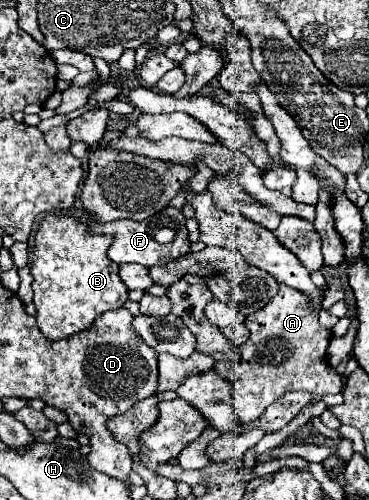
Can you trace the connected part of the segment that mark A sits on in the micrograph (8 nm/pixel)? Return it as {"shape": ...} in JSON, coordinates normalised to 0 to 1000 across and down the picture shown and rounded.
{"shape":[[[759,570],[753,590],[721,614],[710,614],[688,630],[667,634],[667,654],[678,662],[678,674],[667,686],[656,686],[656,694],[640,698],[634,718],[629,722],[585,722],[585,730],[580,730],[580,742],[623,762],[629,798],[634,798],[634,810],[650,826],[650,838],[661,846],[678,850],[683,842],[705,838],[710,826],[721,822],[721,814],[737,810],[748,798],[759,798],[780,782],[802,782],[802,778],[835,782],[846,790],[846,802],[835,810],[851,810],[878,794],[878,786],[867,778],[889,778],[889,786],[927,782],[927,754],[889,730],[889,718],[883,718],[900,670],[889,658],[878,658],[862,646],[862,622],[851,622],[835,610],[829,590],[818,590],[813,582],[802,582],[791,574]]]}

